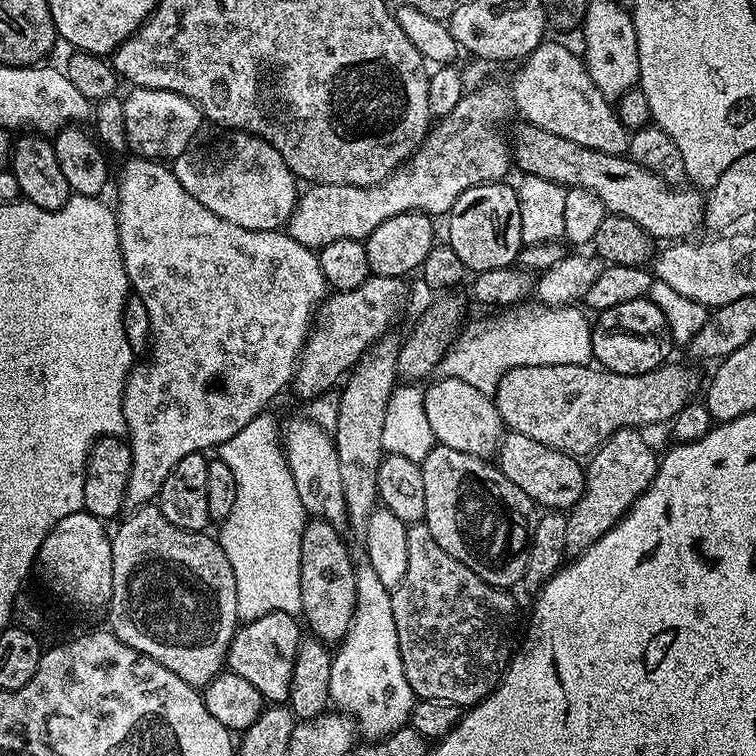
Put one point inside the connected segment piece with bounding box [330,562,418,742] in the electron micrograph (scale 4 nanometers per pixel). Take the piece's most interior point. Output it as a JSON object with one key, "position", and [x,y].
{"position":[367,681]}

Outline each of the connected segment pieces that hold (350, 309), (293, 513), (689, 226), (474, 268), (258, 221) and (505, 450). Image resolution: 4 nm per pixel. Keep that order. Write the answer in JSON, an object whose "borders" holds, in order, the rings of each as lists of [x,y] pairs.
{"borders":[[[[369,275],[358,290],[346,290],[345,292],[333,291],[320,305],[314,316],[314,330],[308,333],[308,340],[304,344],[304,351],[300,354],[300,362],[297,365],[294,377],[294,389],[304,402],[319,400],[336,383],[339,385],[359,364],[364,353],[389,331],[388,328],[400,316],[404,303],[408,300],[408,288],[405,281],[399,276],[373,276]]],[[[261,414],[255,416],[234,438],[219,445],[218,458],[234,470],[234,482],[238,482],[238,498],[234,498],[236,520],[225,518],[228,525],[228,540],[218,540],[223,553],[234,570],[235,594],[238,597],[238,618],[247,622],[266,614],[301,613],[301,548],[302,534],[309,522],[309,514],[302,506],[302,498],[298,498],[298,490],[294,487],[294,474],[290,474],[290,466],[284,458],[282,447],[282,428],[272,416]]],[[[520,122],[512,137],[512,153],[515,167],[519,167],[523,175],[546,178],[548,181],[558,182],[564,187],[585,188],[598,198],[602,198],[605,209],[613,216],[630,218],[630,222],[638,222],[642,230],[646,230],[649,236],[660,242],[680,242],[695,230],[699,224],[705,223],[704,201],[705,193],[695,186],[673,186],[657,173],[646,170],[640,164],[629,160],[627,155],[606,154],[598,150],[590,150],[586,146],[579,146],[576,142],[551,134],[548,130],[542,130],[527,122]]],[[[508,182],[470,186],[458,194],[458,202],[446,213],[446,243],[462,258],[465,269],[475,274],[513,267],[522,247],[522,214],[518,210],[516,189]]],[[[232,132],[225,136],[228,136],[225,140],[220,140],[209,148],[197,147],[176,157],[170,164],[172,173],[176,175],[178,182],[182,182],[190,198],[198,198],[198,202],[202,202],[206,210],[218,214],[218,218],[226,218],[226,222],[234,222],[234,226],[242,226],[242,230],[275,232],[283,229],[296,209],[297,177],[286,166],[282,154],[278,154],[278,150],[274,150],[274,146],[270,146],[262,138],[249,136],[247,132]]],[[[505,431],[494,460],[500,472],[541,509],[571,510],[584,493],[585,465],[577,457],[542,446],[542,442],[534,442],[534,438],[526,438],[526,434]]]]}

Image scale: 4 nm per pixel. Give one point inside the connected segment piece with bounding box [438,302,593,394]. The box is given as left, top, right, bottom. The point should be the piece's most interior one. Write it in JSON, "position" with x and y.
{"position":[540,336]}

